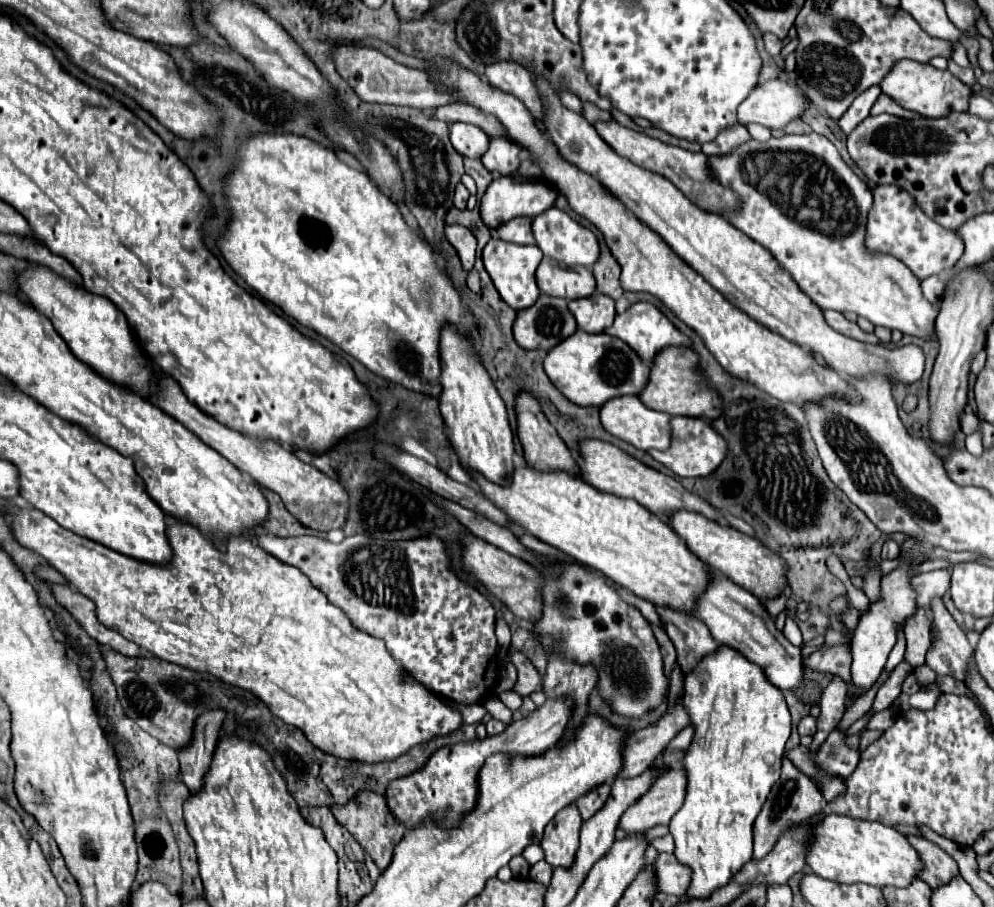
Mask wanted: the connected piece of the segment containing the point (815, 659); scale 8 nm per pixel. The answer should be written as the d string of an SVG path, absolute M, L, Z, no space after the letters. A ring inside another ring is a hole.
M843 646L813 652L809 658L803 660L803 666L819 672L837 674L847 682L849 690L855 690L855 686L851 686L851 654Z

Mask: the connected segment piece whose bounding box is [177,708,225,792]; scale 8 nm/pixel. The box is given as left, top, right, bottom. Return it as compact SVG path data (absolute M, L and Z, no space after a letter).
M213 708L197 716L191 732L191 742L177 750L181 778L187 784L189 792L197 792L203 784L203 776L209 770L223 718L223 708Z

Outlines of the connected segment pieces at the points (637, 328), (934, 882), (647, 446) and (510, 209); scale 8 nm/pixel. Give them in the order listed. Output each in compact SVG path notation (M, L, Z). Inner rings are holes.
M637 302L637 304L633 304L627 312L617 314L613 326L607 328L605 332L611 334L611 336L615 336L615 338L621 338L623 342L627 342L627 344L639 354L639 358L641 358L643 362L647 362L647 364L651 362L651 358L657 356L657 352L661 352L661 350L667 348L667 346L689 346L689 344L691 344L689 338L683 336L683 334L671 324L671 320L669 320L657 306L653 306L651 302Z
M907 836L911 846L915 846L921 862L923 862L923 870L919 870L919 878L925 880L931 888L937 888L941 884L947 884L959 870L957 870L957 862L945 852L941 850L937 844L929 842L923 836Z
M639 396L611 398L611 400L607 400L601 406L601 424L603 424L603 428L609 434L613 434L613 436L617 436L617 438L633 444L639 450L651 450L651 448L655 448L655 450L667 450L667 446L671 442L669 420L671 418L665 412L657 412L657 410L647 408L639 400Z
M499 176L495 178L487 192L481 198L479 210L481 210L481 218L489 228L499 228L503 222L517 218L517 216L529 216L535 218L541 212L545 212L547 208L553 206L557 198L557 190L553 186L547 186L545 180L533 180L533 178L521 178L521 176Z

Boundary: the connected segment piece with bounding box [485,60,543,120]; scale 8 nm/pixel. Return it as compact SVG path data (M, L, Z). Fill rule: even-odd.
M511 60L487 64L485 66L485 78L493 86L499 86L503 92L509 92L509 94L517 96L519 100L523 100L523 104L529 108L529 112L537 120L543 116L541 100L539 100L537 88L533 86L533 76L521 64L511 62Z

